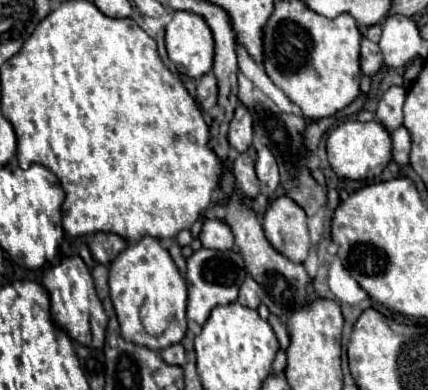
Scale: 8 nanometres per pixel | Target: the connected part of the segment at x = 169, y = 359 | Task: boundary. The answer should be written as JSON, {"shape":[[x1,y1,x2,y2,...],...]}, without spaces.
{"shape":[[174,344,168,346,160,352,160,356,164,358,166,364,174,364,174,366,184,366,186,364,186,354,184,354,184,346,182,344]]}

